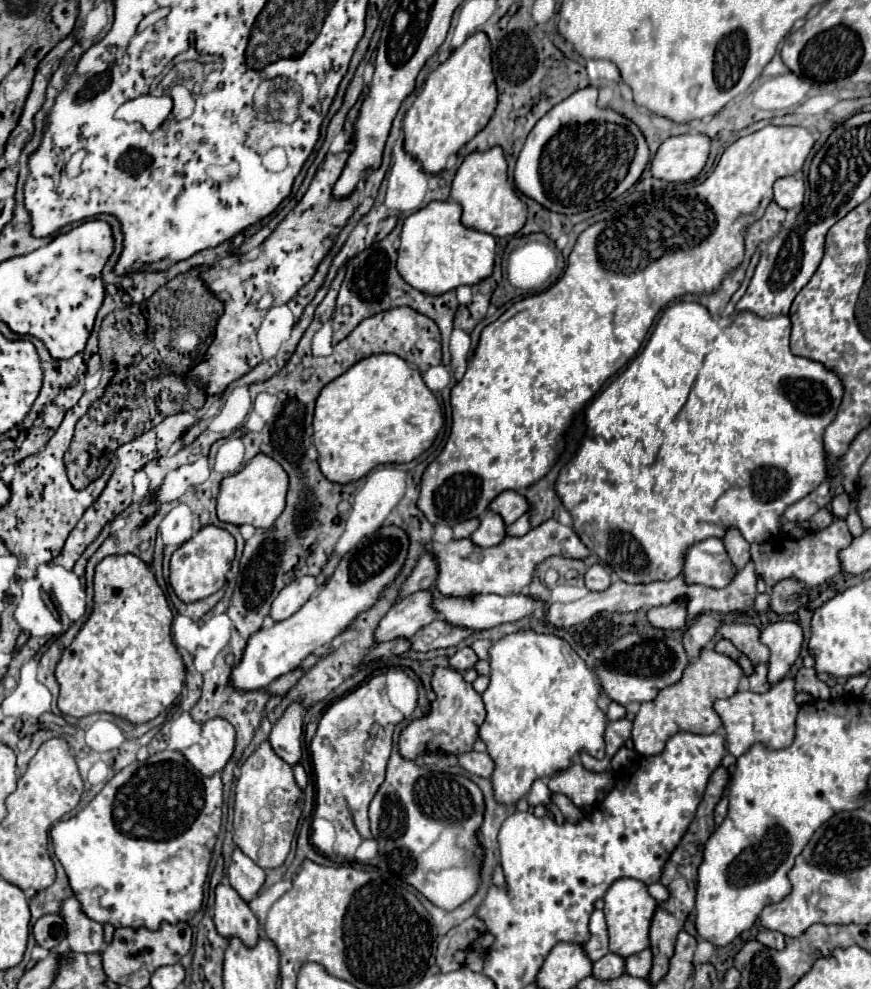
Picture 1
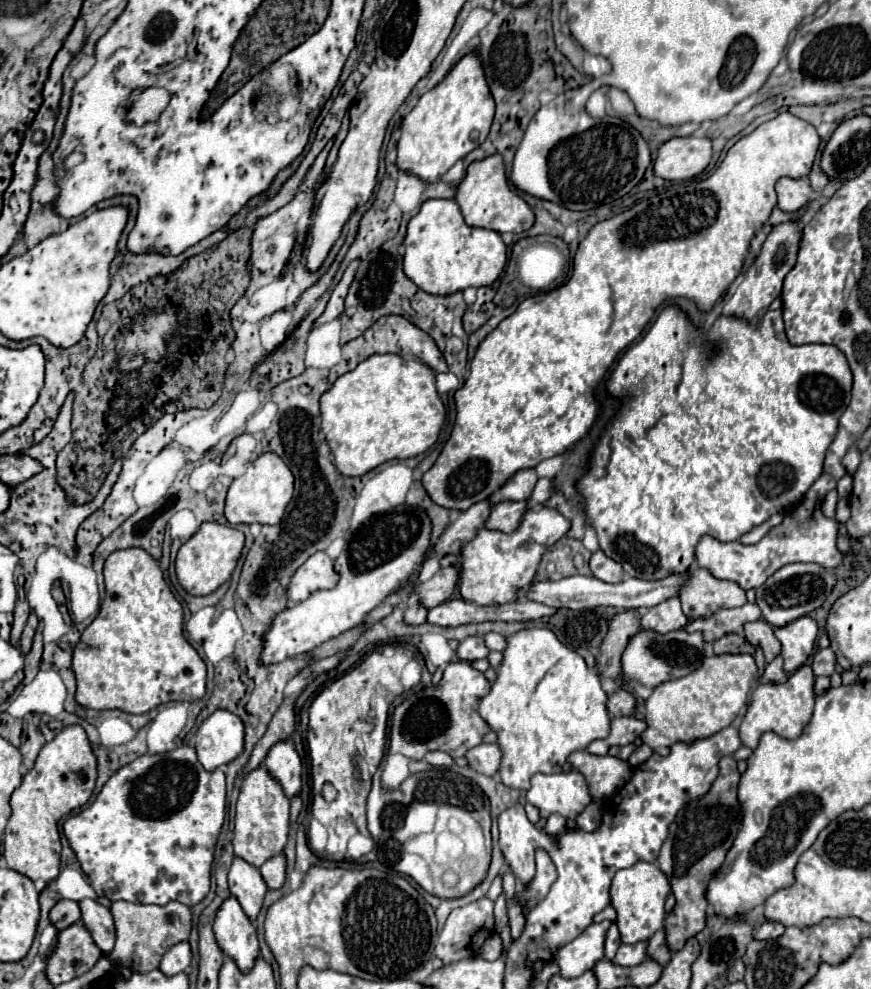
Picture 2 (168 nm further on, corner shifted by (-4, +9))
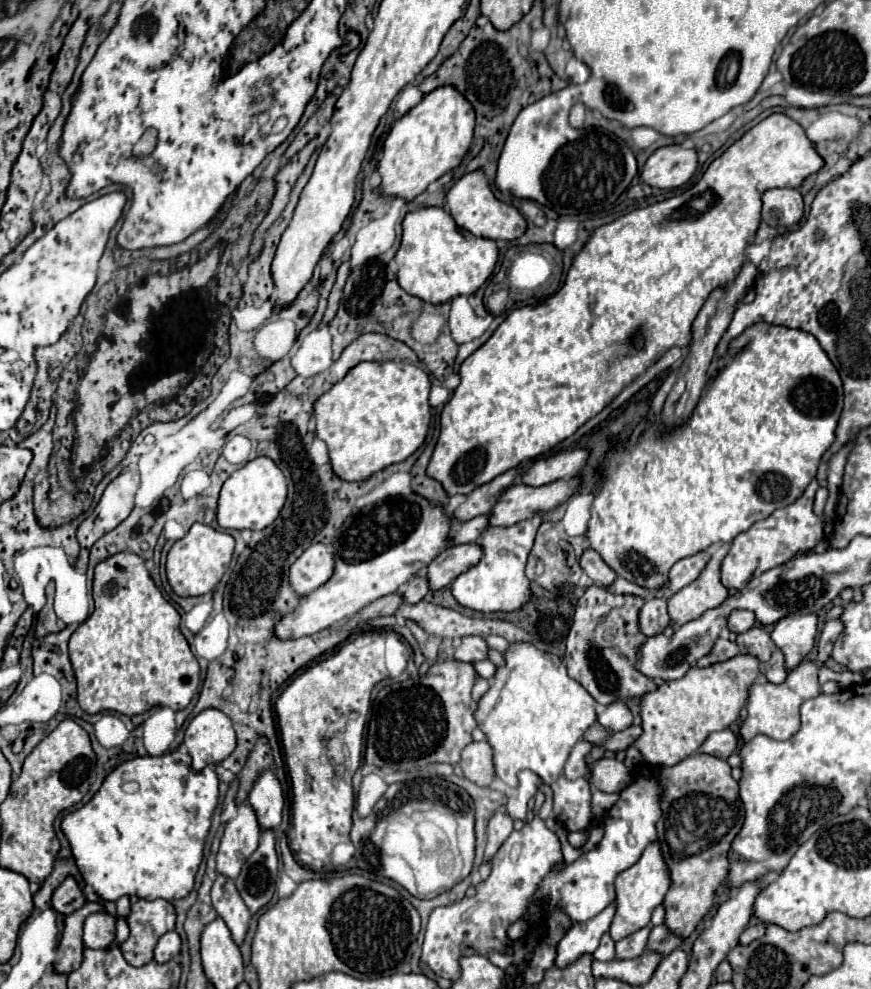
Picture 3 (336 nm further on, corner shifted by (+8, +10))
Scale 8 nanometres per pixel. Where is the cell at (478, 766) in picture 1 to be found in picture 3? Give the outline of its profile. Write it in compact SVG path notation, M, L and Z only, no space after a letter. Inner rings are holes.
M472 742L462 750L460 762L464 776L478 786L490 786L494 780L492 746L488 742Z

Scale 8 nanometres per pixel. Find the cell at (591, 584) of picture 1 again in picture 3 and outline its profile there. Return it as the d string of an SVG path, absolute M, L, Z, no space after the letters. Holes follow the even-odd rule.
M588 548L582 558L580 558L580 566L584 568L584 572L592 578L592 582L596 582L598 586L604 586L608 588L616 578L618 574L600 558L600 554L592 548Z

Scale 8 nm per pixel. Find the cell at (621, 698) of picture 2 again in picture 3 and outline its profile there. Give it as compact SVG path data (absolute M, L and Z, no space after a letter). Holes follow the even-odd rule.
M612 702L598 716L598 722L610 730L624 730L632 724L632 714L624 702Z

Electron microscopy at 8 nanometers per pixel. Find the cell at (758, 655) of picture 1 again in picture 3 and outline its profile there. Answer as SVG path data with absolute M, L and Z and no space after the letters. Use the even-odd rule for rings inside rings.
M754 626L752 630L740 634L736 642L738 642L742 648L746 648L748 654L760 658L760 662L768 662L770 654L772 654L774 648L776 648L774 642L772 642L772 638L770 638L770 634L768 634L766 630L762 630L760 626Z

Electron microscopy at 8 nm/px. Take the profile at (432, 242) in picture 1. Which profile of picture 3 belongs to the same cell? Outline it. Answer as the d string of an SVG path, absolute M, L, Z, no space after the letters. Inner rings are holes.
M418 208L402 222L402 246L396 252L400 286L430 304L444 304L456 296L474 294L494 274L498 248L494 240L478 238L456 226L444 208Z

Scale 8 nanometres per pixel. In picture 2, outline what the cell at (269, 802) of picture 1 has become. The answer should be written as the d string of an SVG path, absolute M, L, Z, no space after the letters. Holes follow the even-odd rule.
M258 765L252 769L242 783L238 805L236 805L236 827L234 827L234 853L248 863L262 867L268 859L284 853L288 831L290 831L290 799L286 797L278 779L266 769L266 765Z

